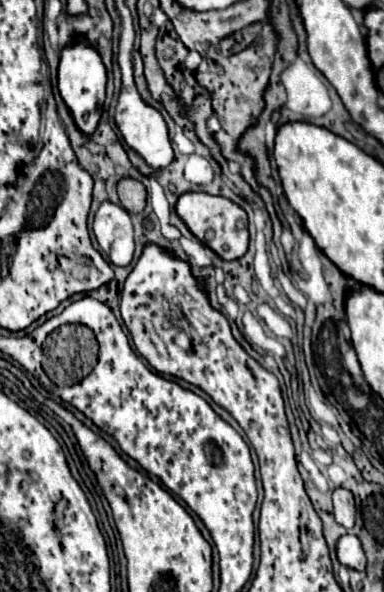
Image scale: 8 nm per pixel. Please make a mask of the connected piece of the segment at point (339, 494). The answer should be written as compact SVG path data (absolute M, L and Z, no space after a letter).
M335 488L333 490L333 506L335 506L335 520L345 528L353 528L353 522L355 522L353 494L345 488Z

